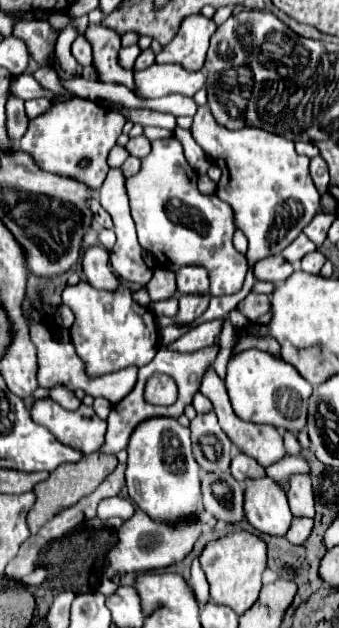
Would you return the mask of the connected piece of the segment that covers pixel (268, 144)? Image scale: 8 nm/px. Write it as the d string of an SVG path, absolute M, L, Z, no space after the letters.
M198 107L190 131L192 131L194 141L204 149L204 153L210 157L210 161L222 169L222 177L220 177L214 193L232 207L236 227L248 239L246 259L248 259L250 267L256 261L270 257L270 255L278 255L282 249L286 249L302 233L302 229L310 223L310 219L320 209L320 195L308 173L308 157L298 155L294 151L292 141L288 141L280 135L274 135L274 133L268 133L264 129L242 127L242 129L230 131L230 129L222 127L214 121L208 107Z

